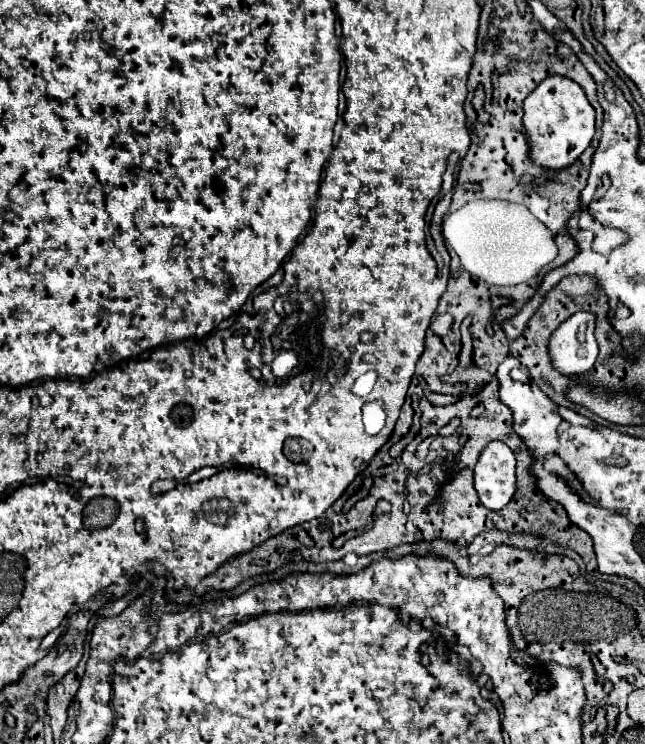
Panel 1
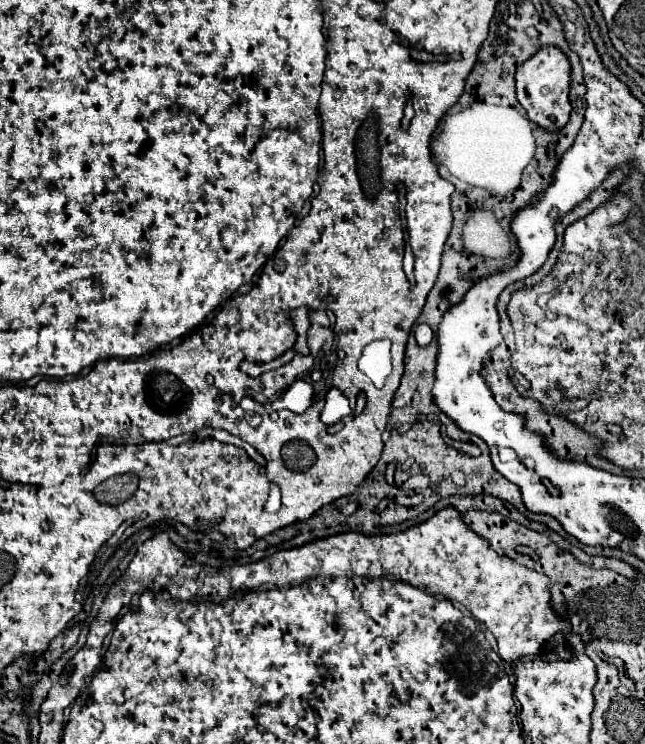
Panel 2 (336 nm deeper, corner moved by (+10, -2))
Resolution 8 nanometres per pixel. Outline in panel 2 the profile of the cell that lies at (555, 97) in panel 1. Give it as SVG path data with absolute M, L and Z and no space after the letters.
M542 46L530 60L518 66L516 72L516 100L524 106L528 118L546 130L562 128L572 112L570 106L570 62L568 56L554 46Z

